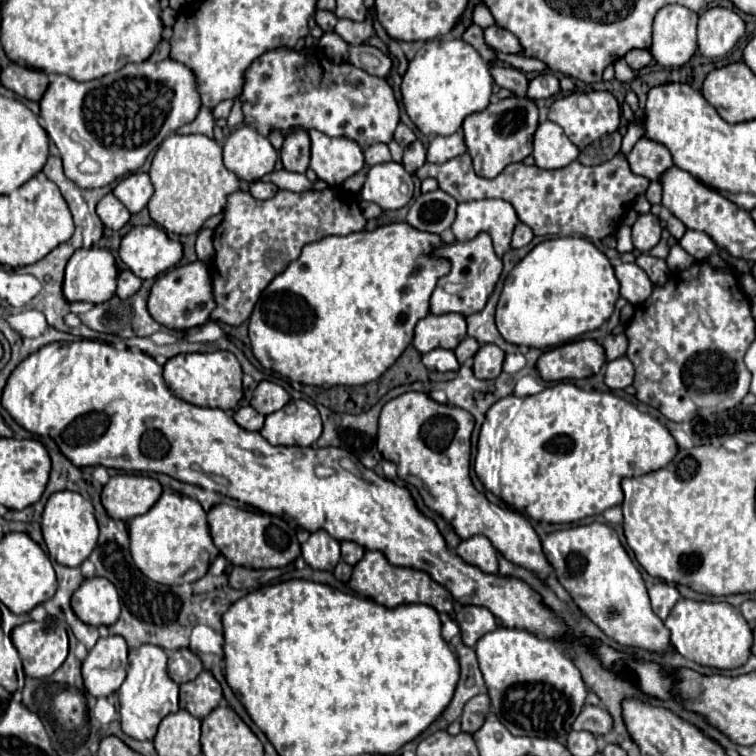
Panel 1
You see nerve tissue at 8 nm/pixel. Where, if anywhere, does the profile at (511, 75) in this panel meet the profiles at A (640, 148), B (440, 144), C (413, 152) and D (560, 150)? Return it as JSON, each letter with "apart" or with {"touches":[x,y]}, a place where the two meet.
{"A":"apart","B":"apart","C":"apart","D":"apart"}

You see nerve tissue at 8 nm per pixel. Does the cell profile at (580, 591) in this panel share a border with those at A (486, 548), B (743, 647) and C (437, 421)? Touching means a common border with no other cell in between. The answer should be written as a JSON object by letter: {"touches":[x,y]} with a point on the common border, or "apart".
{"A":"apart","B":{"touches":[669,633]},"C":{"touches":[546,558]}}

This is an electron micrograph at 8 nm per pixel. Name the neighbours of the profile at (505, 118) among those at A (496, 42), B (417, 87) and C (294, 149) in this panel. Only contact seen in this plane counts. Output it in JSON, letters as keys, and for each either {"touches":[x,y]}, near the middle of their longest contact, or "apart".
{"A":"apart","B":{"touches":[474,112]},"C":"apart"}

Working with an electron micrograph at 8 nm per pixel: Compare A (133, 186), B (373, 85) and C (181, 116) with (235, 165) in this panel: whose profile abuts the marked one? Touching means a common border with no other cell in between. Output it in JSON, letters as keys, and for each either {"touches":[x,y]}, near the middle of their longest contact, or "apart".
{"A":"apart","B":{"touches":[260,134]},"C":"apart"}

